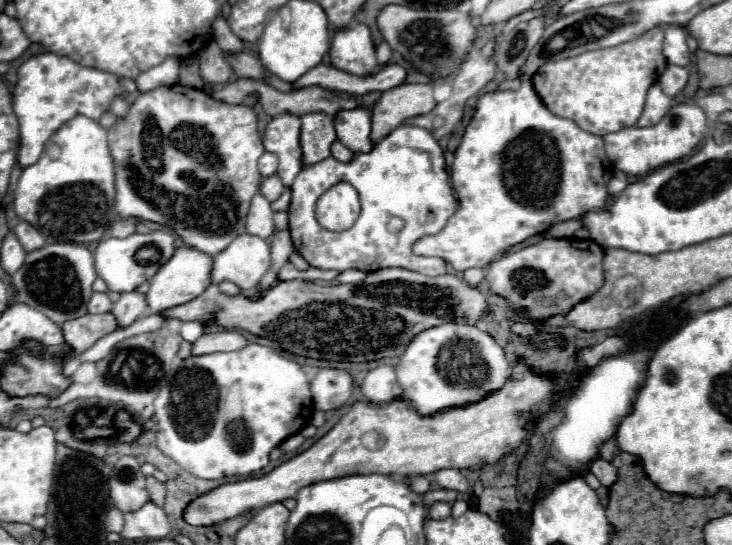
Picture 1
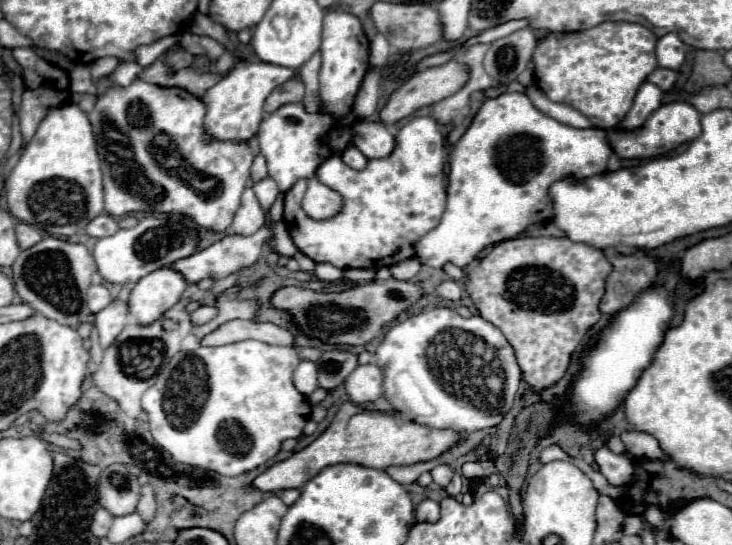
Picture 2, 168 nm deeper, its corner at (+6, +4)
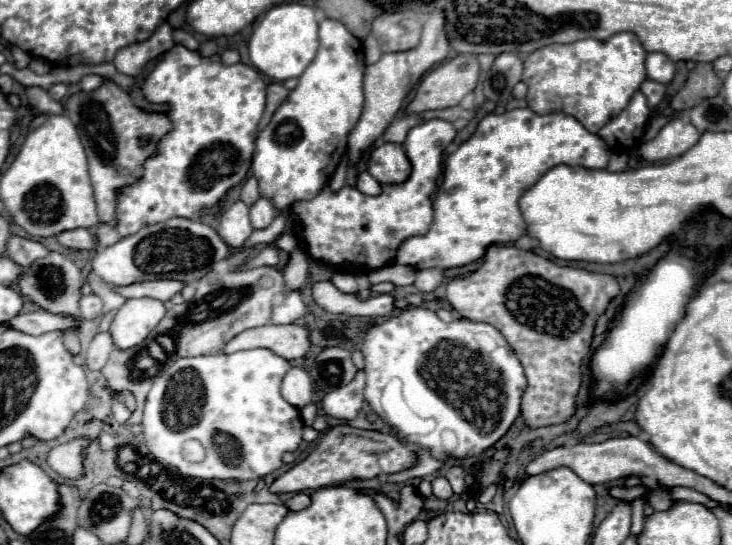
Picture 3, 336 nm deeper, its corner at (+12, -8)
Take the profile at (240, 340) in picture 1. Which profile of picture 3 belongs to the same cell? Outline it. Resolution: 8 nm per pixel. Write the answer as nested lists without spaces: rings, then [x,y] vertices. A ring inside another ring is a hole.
[[[266,324],[260,328],[250,328],[240,336],[234,336],[226,344],[224,352],[238,352],[250,348],[270,348],[272,352],[276,352],[286,360],[304,358],[304,354],[310,350],[310,332],[306,326],[298,324],[286,326]]]

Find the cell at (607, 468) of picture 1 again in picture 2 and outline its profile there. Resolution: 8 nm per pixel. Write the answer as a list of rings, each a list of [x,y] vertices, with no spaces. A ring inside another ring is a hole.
[[[600,448],[594,452],[594,462],[598,464],[598,472],[614,486],[626,486],[630,484],[632,476],[632,464],[630,458],[618,456],[610,452],[608,448]]]

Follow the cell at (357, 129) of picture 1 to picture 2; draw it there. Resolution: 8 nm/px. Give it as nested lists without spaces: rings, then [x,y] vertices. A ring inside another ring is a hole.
[[[356,120],[352,124],[350,144],[354,144],[366,158],[388,156],[394,148],[392,140],[394,140],[392,130],[388,126],[384,126],[382,122]]]

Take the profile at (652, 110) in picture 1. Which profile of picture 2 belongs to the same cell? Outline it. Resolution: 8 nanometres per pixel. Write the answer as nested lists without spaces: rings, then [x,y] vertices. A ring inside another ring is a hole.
[[[644,82],[634,98],[634,104],[626,118],[622,120],[624,128],[638,128],[646,122],[646,118],[662,104],[662,90],[656,84]]]

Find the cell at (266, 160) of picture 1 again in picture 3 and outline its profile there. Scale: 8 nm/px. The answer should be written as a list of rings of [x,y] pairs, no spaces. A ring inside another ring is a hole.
[[[248,178],[248,180],[242,184],[242,196],[240,196],[240,200],[242,200],[244,204],[252,206],[258,198],[260,198],[260,194],[258,194],[258,182],[256,182],[254,178]]]

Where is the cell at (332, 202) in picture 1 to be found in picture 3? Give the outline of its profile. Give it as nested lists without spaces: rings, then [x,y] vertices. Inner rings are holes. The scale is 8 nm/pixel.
[[[322,20],[320,22],[320,48],[312,64],[300,74],[298,86],[290,90],[288,98],[278,106],[274,112],[270,124],[258,134],[256,140],[256,152],[252,160],[252,174],[258,180],[260,196],[268,198],[274,208],[286,208],[300,200],[312,200],[332,178],[338,162],[342,160],[346,152],[348,134],[356,126],[362,104],[364,104],[364,92],[362,92],[362,76],[364,76],[364,50],[362,42],[352,36],[346,26],[338,20]]]

